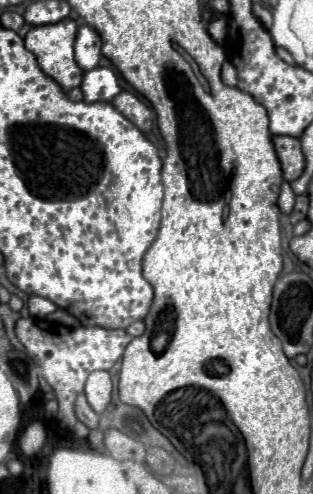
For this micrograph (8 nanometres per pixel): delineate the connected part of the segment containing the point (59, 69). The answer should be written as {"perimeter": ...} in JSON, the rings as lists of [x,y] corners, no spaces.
{"perimeter":[[[70,18],[56,22],[56,24],[46,24],[46,26],[34,26],[26,38],[24,44],[26,48],[36,56],[40,68],[44,70],[46,76],[50,76],[54,82],[58,82],[58,86],[64,92],[70,92],[72,88],[76,88],[80,84],[80,76],[84,74],[76,60],[74,60],[74,40],[76,40],[76,32],[78,32],[78,24]]]}

